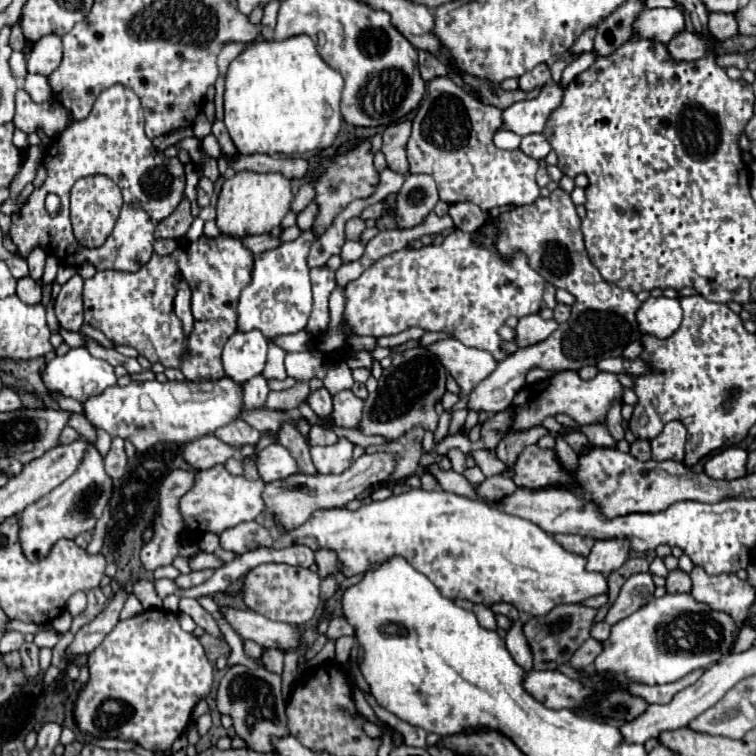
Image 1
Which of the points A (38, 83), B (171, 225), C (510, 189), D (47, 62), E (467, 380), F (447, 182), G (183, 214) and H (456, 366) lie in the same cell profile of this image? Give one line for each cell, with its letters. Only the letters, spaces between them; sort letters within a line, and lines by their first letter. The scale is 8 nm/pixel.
A
B G
C F
D
E H

